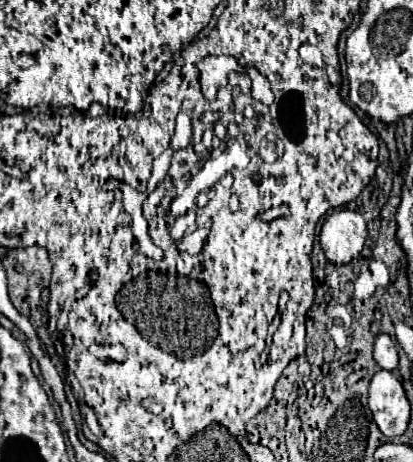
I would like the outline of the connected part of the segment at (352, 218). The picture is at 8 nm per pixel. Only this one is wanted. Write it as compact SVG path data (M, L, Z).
M337 210L323 222L319 236L321 248L329 262L343 266L359 256L367 238L367 226L361 214L353 210Z

